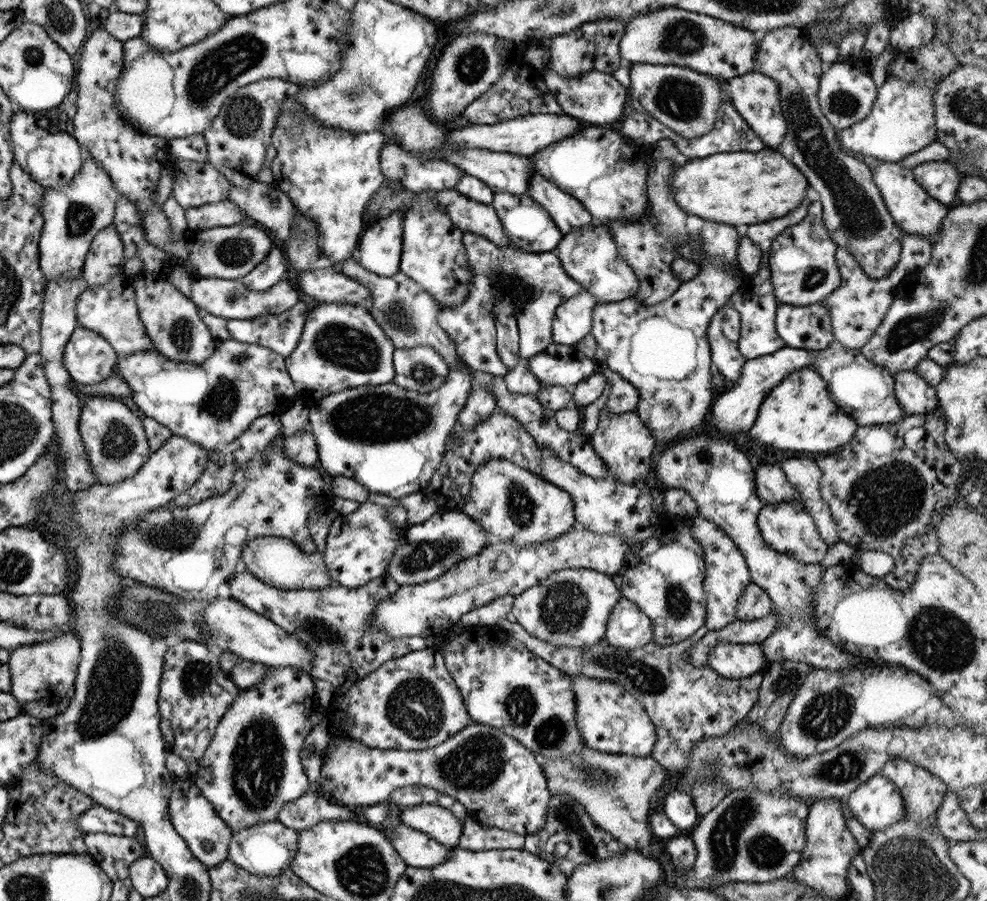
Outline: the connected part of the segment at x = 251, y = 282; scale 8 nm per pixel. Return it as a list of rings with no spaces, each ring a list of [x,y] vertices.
[[[281,246],[270,248],[265,259],[261,259],[240,281],[248,290],[264,291],[282,280],[285,272],[285,254]]]

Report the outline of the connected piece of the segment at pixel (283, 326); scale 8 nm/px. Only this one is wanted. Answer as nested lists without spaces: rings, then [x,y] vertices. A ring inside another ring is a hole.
[[[297,301],[281,314],[268,313],[249,320],[226,320],[228,339],[259,345],[287,358],[299,340],[307,306]]]

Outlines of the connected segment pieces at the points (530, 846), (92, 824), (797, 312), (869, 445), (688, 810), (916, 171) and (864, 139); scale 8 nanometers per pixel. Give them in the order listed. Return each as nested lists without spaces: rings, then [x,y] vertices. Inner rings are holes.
[[[551,794],[547,807],[547,818],[542,828],[533,835],[524,837],[523,850],[554,864],[565,876],[580,864],[611,859],[624,851],[608,832],[601,830],[579,804],[568,794]]]
[[[95,804],[82,812],[77,817],[76,823],[81,836],[85,832],[91,832],[91,834],[101,832],[114,836],[134,837],[139,830],[134,820]]]
[[[823,303],[778,304],[774,327],[785,346],[791,348],[821,350],[833,341],[829,313]]]
[[[937,405],[930,414],[907,415],[888,425],[857,427],[854,435],[837,448],[833,456],[823,456],[815,461],[820,468],[819,492],[828,504],[838,537],[855,551],[887,553],[892,559],[892,568],[881,580],[895,591],[907,591],[914,582],[921,560],[937,555],[936,526],[947,508],[959,501],[958,488],[964,475],[959,458],[953,456],[944,443],[944,428],[944,416]],[[911,428],[919,428],[919,432],[923,432],[923,436],[915,440],[915,448],[903,440]]]
[[[673,789],[665,794],[662,802],[662,813],[681,831],[687,832],[699,820],[691,797],[685,792]]]
[[[925,162],[914,166],[912,173],[931,198],[945,205],[956,199],[961,169],[950,162]]]
[[[919,76],[915,84],[911,84],[911,86],[907,84],[907,81],[899,80],[899,78],[886,79],[883,85],[877,89],[877,100],[875,100],[871,112],[860,122],[837,132],[838,145],[843,147],[844,152],[855,153],[855,156],[860,154],[864,157],[880,159],[882,162],[895,163],[931,144],[937,138],[932,99],[935,95],[935,84],[939,84],[937,78],[925,78],[925,76]]]

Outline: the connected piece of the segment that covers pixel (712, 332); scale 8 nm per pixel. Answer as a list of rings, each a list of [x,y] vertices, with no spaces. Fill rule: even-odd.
[[[729,304],[720,306],[709,319],[706,328],[711,363],[728,384],[739,378],[746,358],[737,350],[740,333],[738,312]]]

